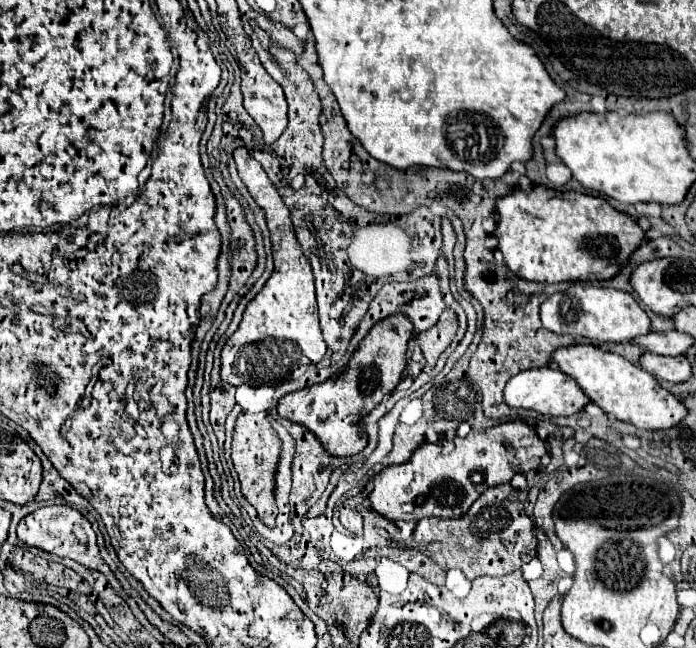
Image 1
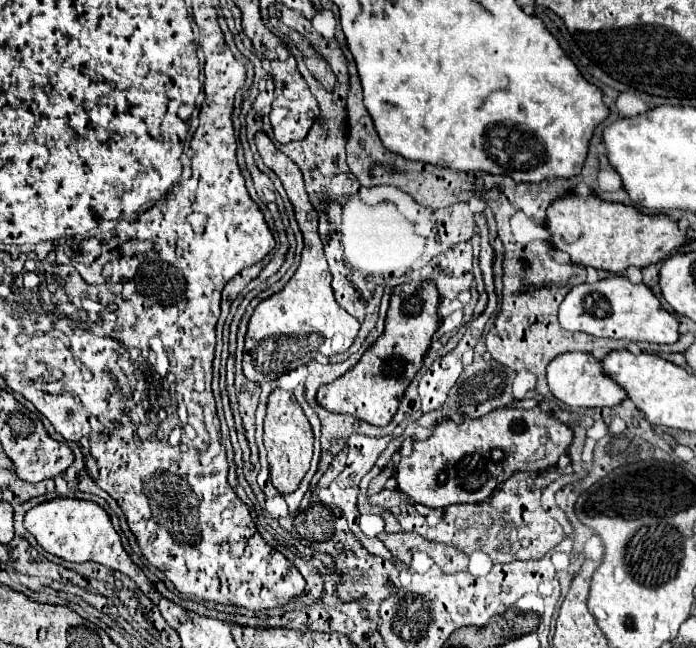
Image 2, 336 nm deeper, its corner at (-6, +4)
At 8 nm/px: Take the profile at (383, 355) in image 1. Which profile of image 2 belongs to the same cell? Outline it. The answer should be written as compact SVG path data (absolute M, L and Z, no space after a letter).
M405 283L395 287L383 335L365 351L355 367L351 367L333 383L323 385L317 391L315 401L329 411L351 413L375 427L385 427L393 419L407 385L421 369L425 351L429 349L431 337L439 325L437 305L439 293L433 283Z

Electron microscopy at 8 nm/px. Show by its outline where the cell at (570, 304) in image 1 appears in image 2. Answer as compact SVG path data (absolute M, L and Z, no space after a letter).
M621 275L597 281L595 285L583 283L573 287L559 307L559 323L567 331L583 331L595 337L645 343L675 343L679 339L677 319L661 307L651 289L643 283L633 285L627 277Z

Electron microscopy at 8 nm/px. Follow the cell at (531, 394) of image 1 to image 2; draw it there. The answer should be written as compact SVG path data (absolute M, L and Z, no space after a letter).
M589 353L557 355L557 359L553 359L547 365L547 385L553 393L553 397L571 409L613 407L613 405L619 405L627 397L625 391L621 391L621 387L613 379L607 379L607 375L601 369L601 363L595 357L591 357Z

